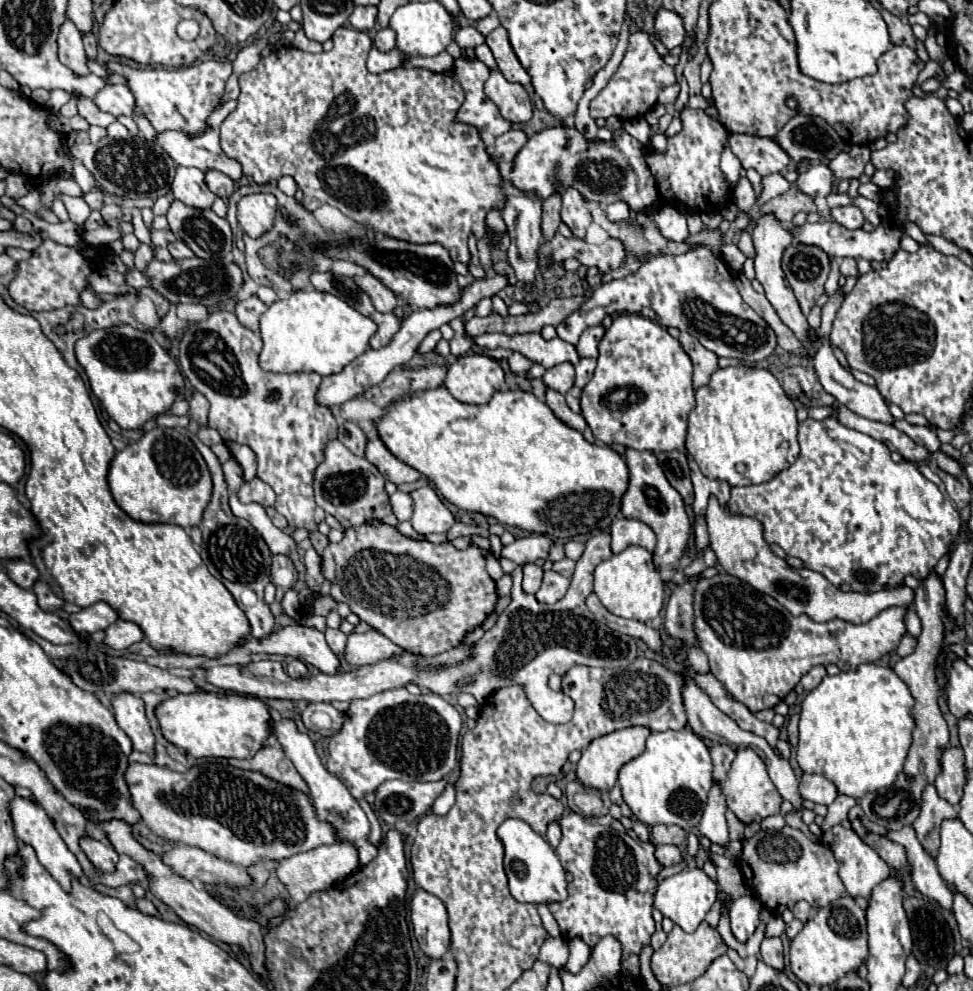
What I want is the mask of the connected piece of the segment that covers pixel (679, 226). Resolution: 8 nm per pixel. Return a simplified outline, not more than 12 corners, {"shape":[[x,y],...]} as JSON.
{"shape":[[663,204],[653,220],[667,240],[689,236],[685,212]]}

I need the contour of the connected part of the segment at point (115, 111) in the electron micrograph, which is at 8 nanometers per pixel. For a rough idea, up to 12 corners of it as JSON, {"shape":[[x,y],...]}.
{"shape":[[123,84],[101,88],[95,106],[113,116],[133,116],[135,98]]}

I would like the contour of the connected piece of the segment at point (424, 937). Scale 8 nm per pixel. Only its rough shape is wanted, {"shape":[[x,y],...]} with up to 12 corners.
{"shape":[[417,888],[411,922],[429,958],[449,950],[445,904]]}

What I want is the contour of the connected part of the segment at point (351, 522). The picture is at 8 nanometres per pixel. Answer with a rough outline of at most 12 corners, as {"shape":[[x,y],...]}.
{"shape":[[327,442],[315,470],[317,506],[343,528],[397,524],[385,478]]}

